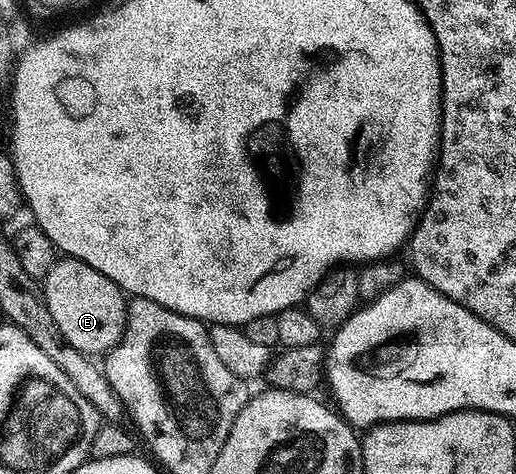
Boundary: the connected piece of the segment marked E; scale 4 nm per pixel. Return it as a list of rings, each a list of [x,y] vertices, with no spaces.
[[[60,257],[44,274],[42,286],[46,309],[50,309],[54,325],[58,325],[62,337],[70,346],[89,357],[100,357],[112,350],[128,320],[128,299],[125,291],[114,285],[110,277],[98,273],[98,269],[90,269],[90,265],[82,261]]]

